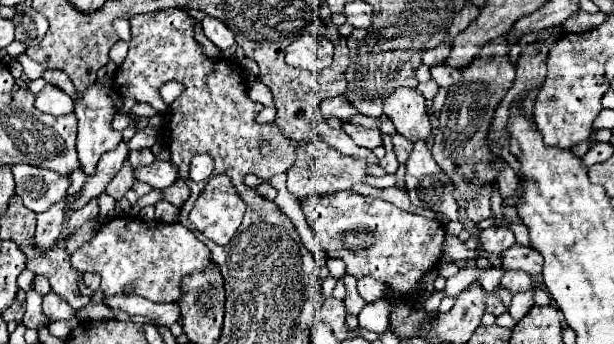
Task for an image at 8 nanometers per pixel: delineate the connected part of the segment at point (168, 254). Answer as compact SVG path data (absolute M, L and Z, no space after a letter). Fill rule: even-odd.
M115 217L113 221L105 223L99 233L83 243L73 255L71 263L79 273L97 273L101 277L101 291L103 295L117 295L123 293L125 283L135 283L135 293L147 297L155 303L175 303L181 297L181 279L189 273L199 271L199 267L207 267L211 263L209 249L181 223L159 223L159 221L141 221L137 217Z

